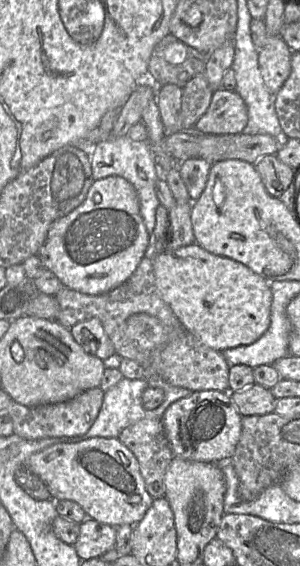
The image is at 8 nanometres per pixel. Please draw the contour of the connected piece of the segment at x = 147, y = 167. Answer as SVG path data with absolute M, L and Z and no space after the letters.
M128 135L119 138L107 138L91 148L92 174L95 180L108 176L117 175L125 178L135 188L140 212L146 225L147 231L151 234L156 226L156 210L160 205L155 191L155 184L161 176L157 166L156 156L153 152L149 139L144 141L133 141Z

